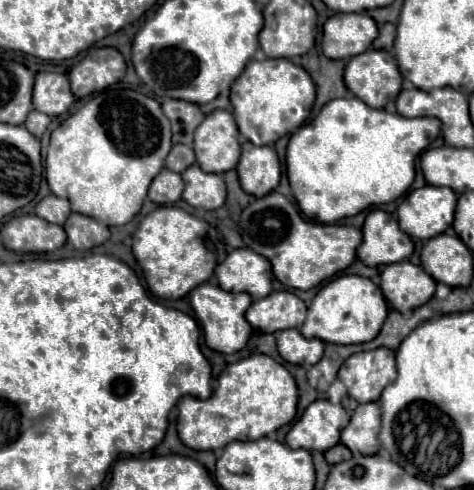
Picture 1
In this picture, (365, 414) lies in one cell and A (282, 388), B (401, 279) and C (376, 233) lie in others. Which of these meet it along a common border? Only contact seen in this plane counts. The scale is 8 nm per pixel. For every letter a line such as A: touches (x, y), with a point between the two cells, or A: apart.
A: apart
B: apart
C: apart

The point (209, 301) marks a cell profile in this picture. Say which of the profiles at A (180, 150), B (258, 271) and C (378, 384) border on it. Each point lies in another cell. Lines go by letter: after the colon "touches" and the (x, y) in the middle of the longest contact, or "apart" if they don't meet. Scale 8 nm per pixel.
A: apart
B: touches (233, 291)
C: apart

